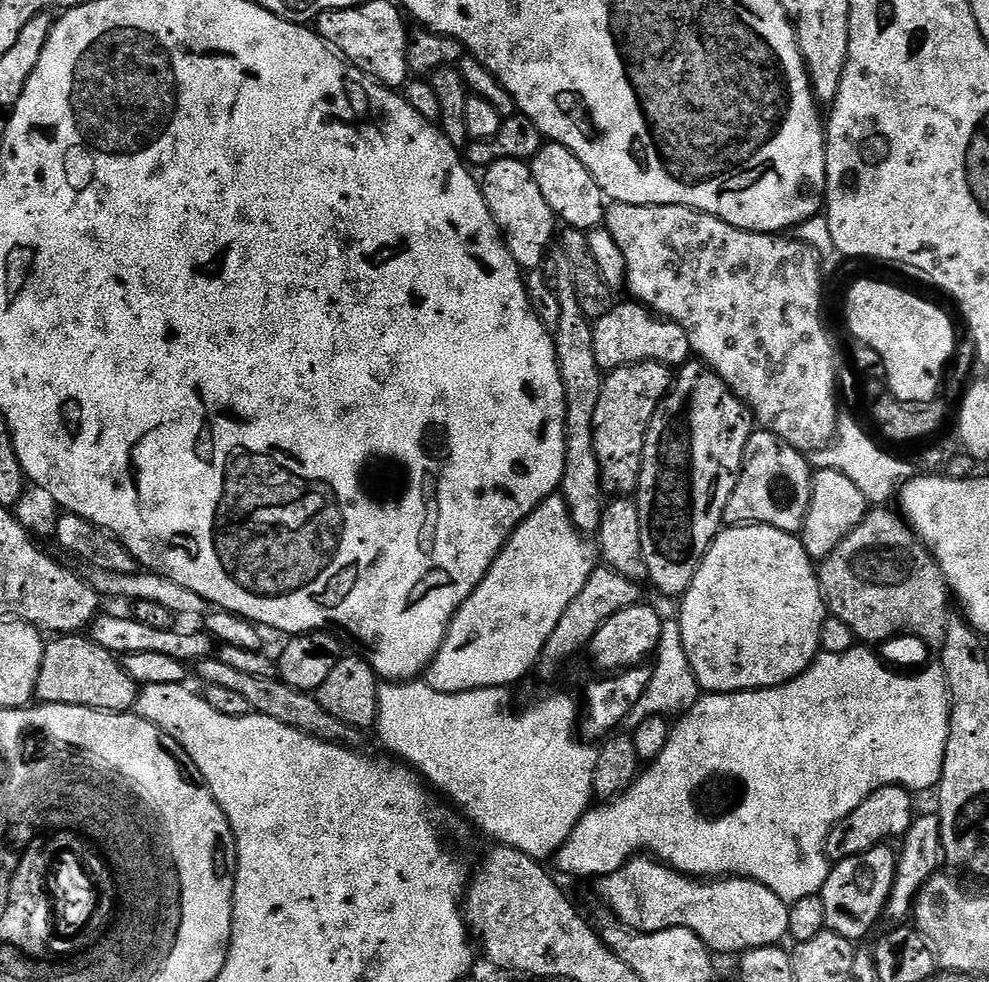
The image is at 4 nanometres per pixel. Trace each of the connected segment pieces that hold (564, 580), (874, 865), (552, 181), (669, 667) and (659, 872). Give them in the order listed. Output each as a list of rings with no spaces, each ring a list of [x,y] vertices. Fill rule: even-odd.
[[[548,496],[514,530],[498,558],[490,566],[486,578],[456,611],[456,617],[444,636],[438,654],[426,669],[426,682],[442,694],[462,694],[483,688],[508,688],[516,684],[531,668],[540,663],[546,642],[558,626],[558,618],[566,614],[566,606],[582,594],[586,578],[598,567],[598,552],[587,544],[585,533],[577,530],[568,513],[564,497]]]
[[[879,844],[874,850],[866,850],[866,854],[858,854],[854,858],[835,861],[829,867],[828,877],[819,896],[822,906],[826,906],[826,929],[834,934],[842,934],[842,938],[853,942],[860,939],[885,915],[890,898],[890,890],[896,877],[896,861],[898,852],[888,844]]]
[[[545,142],[538,154],[534,154],[530,167],[534,182],[538,182],[538,190],[542,190],[542,198],[546,198],[546,206],[550,206],[561,225],[586,233],[603,225],[606,197],[602,186],[598,186],[594,174],[590,174],[590,170],[586,170],[586,166],[582,166],[582,162],[578,162],[578,158],[566,150],[566,146]]]
[[[675,619],[664,620],[660,641],[654,653],[654,661],[651,665],[652,677],[650,686],[646,686],[646,694],[638,698],[638,706],[630,710],[626,721],[629,729],[634,729],[646,718],[663,716],[665,718],[676,718],[690,711],[696,705],[702,695],[700,683],[694,678],[694,670],[690,666],[690,658],[686,658],[686,646],[682,646],[682,630]]]
[[[641,854],[614,874],[603,877],[599,884],[600,896],[608,903],[609,910],[633,933],[685,928],[698,934],[713,954],[743,954],[762,946],[779,945],[783,941],[780,939],[788,936],[789,905],[774,890],[742,876],[705,882]]]

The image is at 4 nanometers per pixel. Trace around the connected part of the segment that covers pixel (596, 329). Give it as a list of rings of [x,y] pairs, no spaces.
[[[627,302],[613,303],[610,314],[602,314],[592,324],[594,334],[594,358],[598,358],[601,373],[607,374],[615,368],[625,368],[631,364],[642,362],[658,362],[667,368],[676,370],[688,363],[693,355],[690,338],[686,338],[686,330],[672,320],[666,320],[644,307],[643,304]]]

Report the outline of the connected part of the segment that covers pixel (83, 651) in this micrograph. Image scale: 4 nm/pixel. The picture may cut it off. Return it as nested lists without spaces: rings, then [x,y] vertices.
[[[60,634],[44,645],[44,661],[36,683],[35,699],[41,705],[65,704],[102,709],[104,712],[128,712],[135,707],[139,696],[139,685],[125,674],[123,665],[112,653],[104,650],[84,634]]]

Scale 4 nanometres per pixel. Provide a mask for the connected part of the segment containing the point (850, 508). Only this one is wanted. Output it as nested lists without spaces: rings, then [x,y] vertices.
[[[821,468],[812,477],[810,510],[804,529],[798,533],[806,554],[814,562],[822,562],[858,527],[870,511],[868,499],[842,474],[833,468]]]

